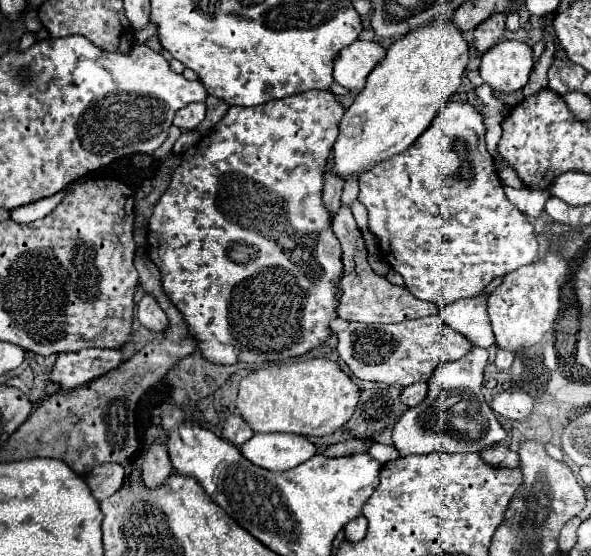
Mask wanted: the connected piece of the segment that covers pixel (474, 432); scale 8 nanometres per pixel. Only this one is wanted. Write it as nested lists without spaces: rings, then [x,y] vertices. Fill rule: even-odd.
[[[473,346],[463,358],[443,362],[435,368],[427,398],[419,406],[409,408],[393,430],[393,446],[401,456],[427,454],[433,450],[481,452],[507,436],[481,392],[485,364],[487,350]]]

